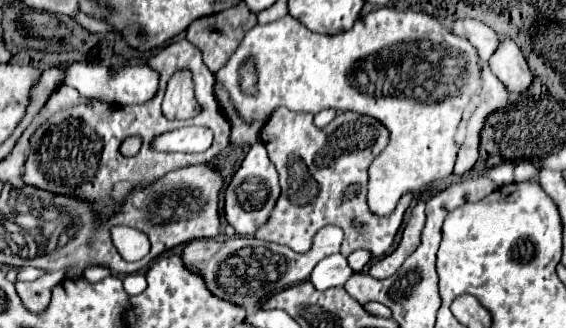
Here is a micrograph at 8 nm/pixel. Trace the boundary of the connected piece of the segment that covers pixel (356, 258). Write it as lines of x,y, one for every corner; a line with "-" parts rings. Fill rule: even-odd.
358,249
358,251
354,251
354,253
348,257
348,263
350,263
350,267
352,267
354,271
362,271
362,267
364,267
370,259
372,259
372,255
370,255
368,251

